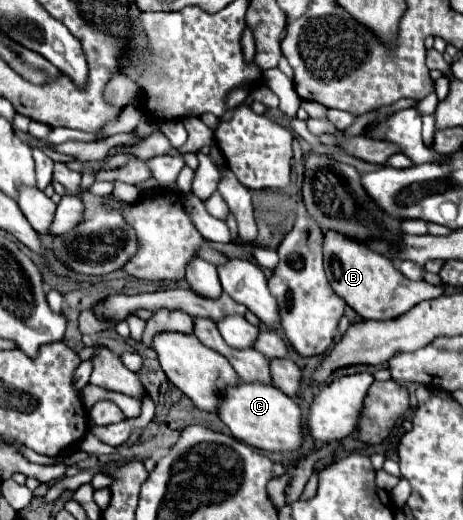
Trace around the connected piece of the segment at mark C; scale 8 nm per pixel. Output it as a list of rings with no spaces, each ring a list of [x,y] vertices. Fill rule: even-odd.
[[[239,382],[237,386],[229,386],[219,398],[217,414],[221,422],[231,430],[231,434],[255,448],[267,452],[283,452],[297,450],[303,440],[301,428],[301,410],[293,402],[293,398],[285,396],[279,388],[261,382]]]

